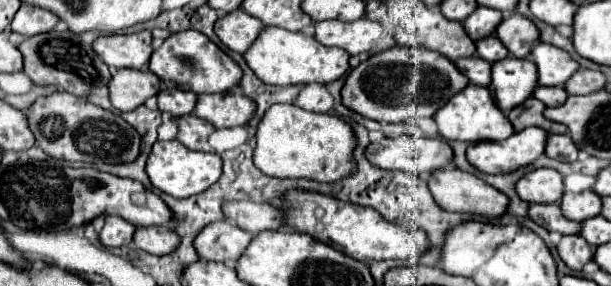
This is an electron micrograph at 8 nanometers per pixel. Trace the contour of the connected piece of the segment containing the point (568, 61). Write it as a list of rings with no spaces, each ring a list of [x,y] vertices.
[[[538,43],[532,49],[532,59],[538,67],[540,85],[564,85],[566,79],[570,79],[570,75],[580,69],[580,65],[570,57],[570,53],[548,43]]]

